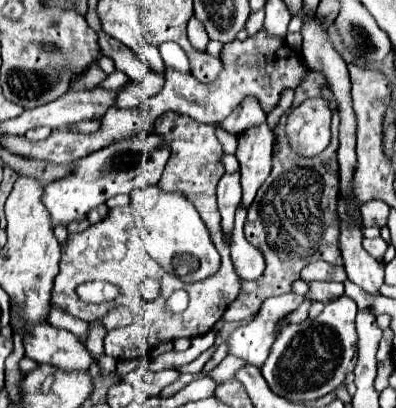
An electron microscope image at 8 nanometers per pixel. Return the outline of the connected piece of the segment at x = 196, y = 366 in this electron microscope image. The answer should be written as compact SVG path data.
M211 346L211 348L207 348L207 350L205 350L205 352L199 356L199 358L195 358L193 362L189 362L189 364L181 366L178 368L178 371L181 374L187 374L187 372L189 372L189 374L197 374L197 372L201 372L201 370L203 370L203 366L205 366L205 362L207 362L207 360L213 356L215 348L217 348L217 346Z

